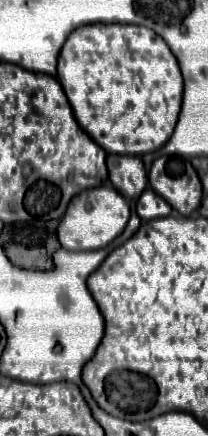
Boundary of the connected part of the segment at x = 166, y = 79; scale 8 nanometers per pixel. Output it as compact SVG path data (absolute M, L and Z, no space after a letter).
M88 24L76 28L58 58L58 80L78 124L110 154L142 156L160 150L172 136L182 106L184 79L168 44L152 30L130 24Z

